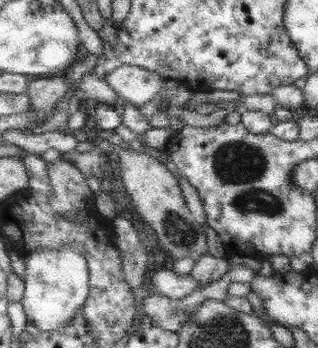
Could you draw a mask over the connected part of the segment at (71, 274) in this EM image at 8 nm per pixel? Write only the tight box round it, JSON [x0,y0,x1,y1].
[21,244,90,331]

